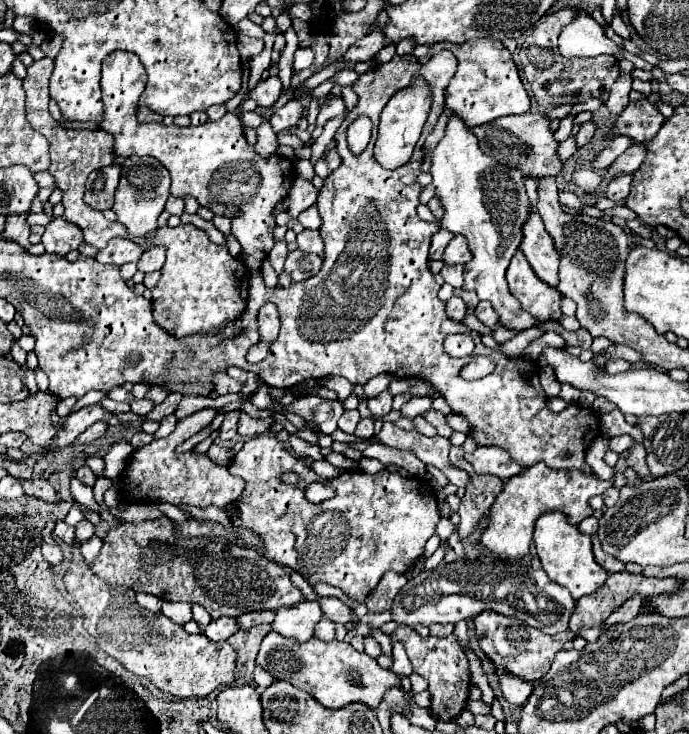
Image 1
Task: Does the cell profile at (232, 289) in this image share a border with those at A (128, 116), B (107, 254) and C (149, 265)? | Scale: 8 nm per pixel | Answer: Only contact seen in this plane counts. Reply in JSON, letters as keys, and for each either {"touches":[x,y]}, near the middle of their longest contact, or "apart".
{"A":{"touches":[245,263]},"B":{"touches":[137,243]},"C":{"touches":[165,252]}}

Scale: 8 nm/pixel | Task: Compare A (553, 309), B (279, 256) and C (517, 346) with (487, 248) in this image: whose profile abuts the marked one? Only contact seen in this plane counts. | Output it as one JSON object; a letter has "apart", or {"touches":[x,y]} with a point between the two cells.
{"A":{"touches":[513,294]},"B":"apart","C":{"touches":[527,328]}}

